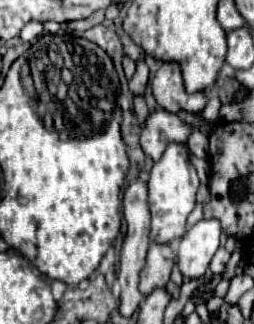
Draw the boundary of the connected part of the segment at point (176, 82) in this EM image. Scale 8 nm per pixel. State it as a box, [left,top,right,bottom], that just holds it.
[151,64,207,114]

